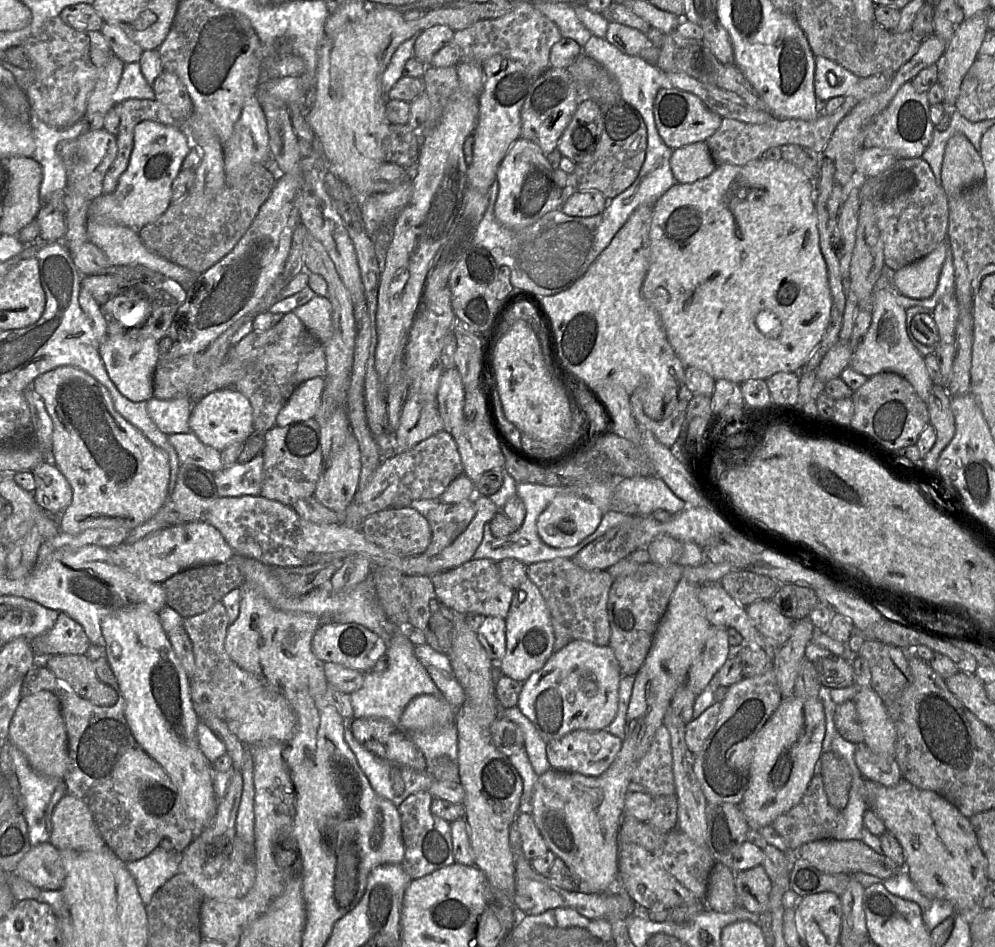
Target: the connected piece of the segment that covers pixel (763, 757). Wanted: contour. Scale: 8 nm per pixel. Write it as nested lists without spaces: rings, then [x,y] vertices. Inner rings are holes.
[[[793,695],[781,701],[755,738],[749,784],[739,804],[750,829],[770,826],[778,816],[798,804],[823,753],[825,734],[826,716],[818,697],[800,699]]]

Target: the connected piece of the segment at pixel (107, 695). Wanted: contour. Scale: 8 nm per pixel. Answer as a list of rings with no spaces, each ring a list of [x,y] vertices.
[[[58,654],[44,659],[45,667],[73,692],[94,703],[111,705],[117,695],[98,679],[93,662],[86,654]]]

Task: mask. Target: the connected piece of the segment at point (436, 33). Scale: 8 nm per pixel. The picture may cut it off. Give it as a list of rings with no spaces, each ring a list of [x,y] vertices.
[[[436,24],[416,34],[414,55],[426,66],[431,65],[433,56],[454,36],[455,31],[447,25]]]

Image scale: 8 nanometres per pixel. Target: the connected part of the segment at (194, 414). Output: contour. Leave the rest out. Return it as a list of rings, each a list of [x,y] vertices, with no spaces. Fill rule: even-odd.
[[[234,388],[215,390],[193,404],[189,426],[202,443],[222,452],[233,443],[244,443],[254,433],[252,406]]]

